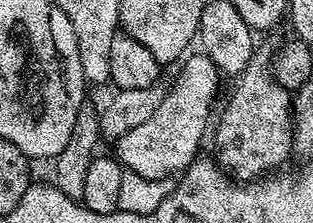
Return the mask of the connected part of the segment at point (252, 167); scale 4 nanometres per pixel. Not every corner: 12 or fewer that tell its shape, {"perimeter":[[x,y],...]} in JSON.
{"perimeter":[[255,47],[216,132],[219,167],[255,181],[293,153],[291,93]]}

